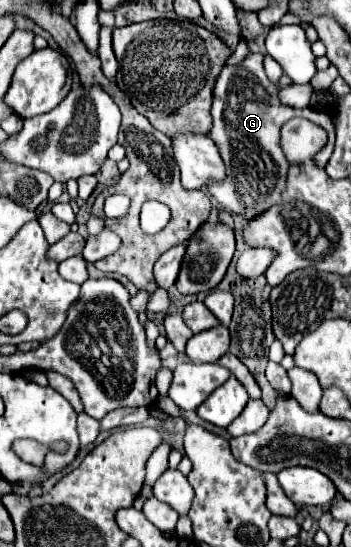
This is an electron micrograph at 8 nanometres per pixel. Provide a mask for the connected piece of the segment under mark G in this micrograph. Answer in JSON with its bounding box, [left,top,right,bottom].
[208,52,334,220]

